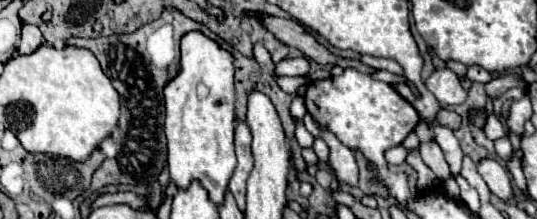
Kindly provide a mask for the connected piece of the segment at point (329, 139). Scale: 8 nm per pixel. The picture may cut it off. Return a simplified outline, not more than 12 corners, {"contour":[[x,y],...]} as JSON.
{"contour":[[313,117],[303,119],[313,137],[329,145],[327,165],[339,183],[355,187],[359,167],[349,147],[321,131]]}

